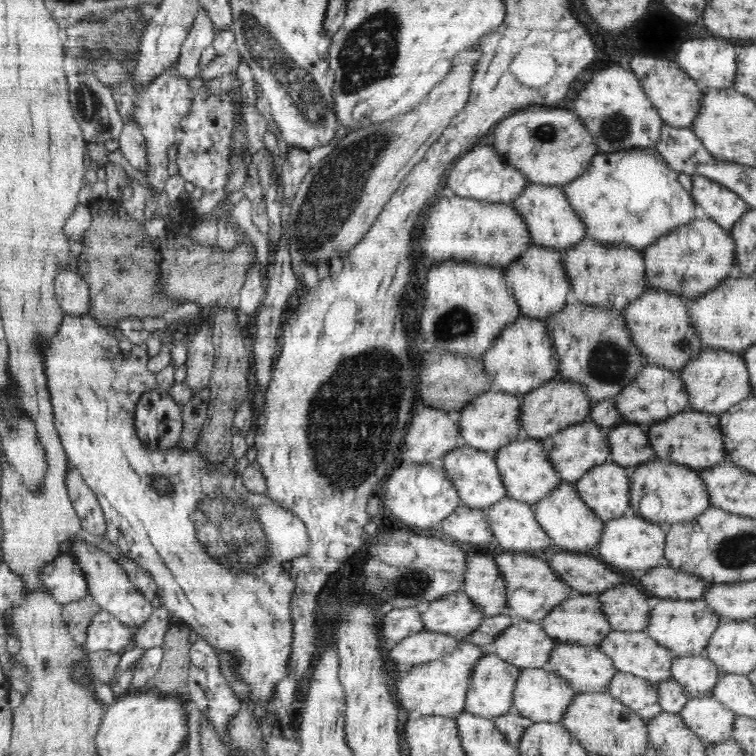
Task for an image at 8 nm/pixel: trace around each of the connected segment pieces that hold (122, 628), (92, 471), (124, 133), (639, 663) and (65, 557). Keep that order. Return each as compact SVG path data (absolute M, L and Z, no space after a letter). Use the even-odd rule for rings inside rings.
M100 609L90 621L84 648L88 653L109 650L122 655L133 644L135 628L120 622L113 614Z
M65 314L63 322L58 328L58 334L54 338L42 340L39 344L41 352L43 352L42 357L44 357L44 373L46 373L47 389L52 403L55 427L62 440L62 447L68 462L72 463L80 471L80 475L84 477L86 484L96 493L96 498L102 505L104 515L106 515L106 538L120 547L124 558L132 559L154 577L155 584L158 585L157 594L162 596L163 604L167 607L172 617L184 622L190 629L194 629L196 633L200 634L202 640L206 641L208 645L212 645L212 648L234 653L234 671L250 687L250 696L240 700L241 706L250 708L250 706L259 705L260 703L268 705L272 699L270 696L276 691L276 685L288 675L287 662L291 653L291 642L293 641L293 618L291 617L290 603L294 594L295 583L290 576L290 572L283 567L283 562L305 555L308 552L310 539L307 528L295 514L292 515L289 510L276 504L266 492L264 494L250 492L244 486L241 477L232 470L236 464L236 459L231 454L224 458L224 462L218 468L213 468L203 456L199 456L196 446L192 451L180 451L178 446L174 446L164 452L147 451L135 429L134 413L137 402L145 392L151 390L162 390L170 393L170 388L175 384L175 370L173 365L170 364L160 373L151 374L147 368L149 357L146 345L133 345L132 350L130 350L130 356L124 356L120 352L118 344L119 342L114 336L113 329L100 326L89 314L84 316ZM155 477L167 478L171 482L172 490L170 490L170 494L160 495L152 487L152 480Z
M126 119L119 136L119 147L130 164L145 174L147 167L145 138L140 123Z
M645 630L638 632L610 631L598 645L610 657L616 671L633 674L646 679L653 685L672 678L671 662L675 657L671 650L658 644Z
M71 552L59 554L39 570L40 583L58 604L82 600L88 592L82 571Z

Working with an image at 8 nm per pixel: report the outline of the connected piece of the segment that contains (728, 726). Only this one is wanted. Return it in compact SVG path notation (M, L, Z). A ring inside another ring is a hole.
M711 695L690 696L686 704L682 707L682 710L677 713L684 721L684 724L706 743L719 743L733 738L735 714L725 709L723 705L720 705Z

